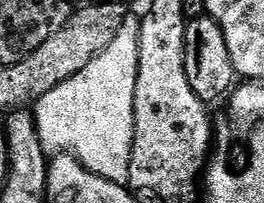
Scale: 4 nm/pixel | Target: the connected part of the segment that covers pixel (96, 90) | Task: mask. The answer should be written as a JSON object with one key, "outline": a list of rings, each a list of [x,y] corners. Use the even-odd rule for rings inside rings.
{"outline":[[[130,16],[118,28],[118,36],[82,72],[70,76],[58,88],[50,88],[46,96],[34,103],[38,134],[49,155],[74,155],[84,167],[119,186],[127,186],[130,176],[130,152],[134,148],[134,84],[138,84],[138,44],[140,18]]]}

